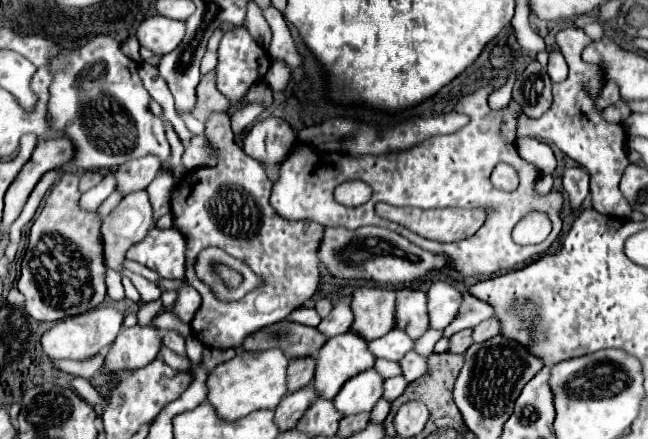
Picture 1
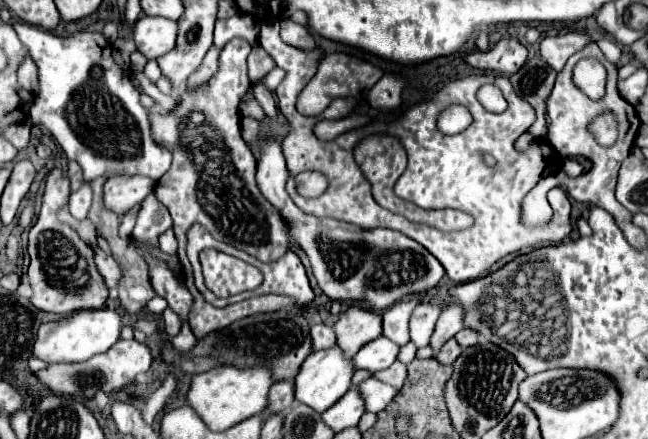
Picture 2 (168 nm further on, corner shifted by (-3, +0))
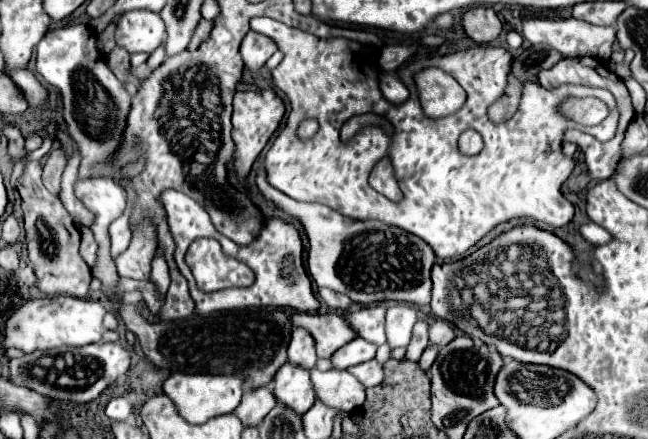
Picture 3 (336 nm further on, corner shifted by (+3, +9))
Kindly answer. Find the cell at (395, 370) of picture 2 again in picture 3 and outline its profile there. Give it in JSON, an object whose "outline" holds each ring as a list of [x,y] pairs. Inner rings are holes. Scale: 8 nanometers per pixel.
{"outline":[[[377,359],[367,361],[367,363],[359,363],[347,369],[351,375],[355,375],[365,387],[375,387],[381,383],[381,379],[385,379],[385,371],[383,371],[383,363],[379,363]]]}

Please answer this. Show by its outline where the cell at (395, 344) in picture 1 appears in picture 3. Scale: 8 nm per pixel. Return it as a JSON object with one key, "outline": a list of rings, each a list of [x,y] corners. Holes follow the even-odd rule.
{"outline":[[[355,337],[349,345],[343,345],[331,357],[331,361],[333,361],[335,369],[347,369],[351,365],[375,359],[375,351],[377,351],[377,345],[369,345],[369,341],[365,341],[363,337]]]}

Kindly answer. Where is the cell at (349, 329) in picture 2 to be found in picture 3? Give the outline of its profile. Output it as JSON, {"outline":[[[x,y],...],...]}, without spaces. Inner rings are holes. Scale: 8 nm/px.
{"outline":[[[335,311],[323,315],[297,313],[293,315],[293,327],[305,327],[315,337],[317,355],[321,359],[331,359],[331,355],[337,349],[341,349],[343,345],[347,345],[357,337],[357,333],[349,329],[349,323],[345,321],[345,313],[335,313]]]}

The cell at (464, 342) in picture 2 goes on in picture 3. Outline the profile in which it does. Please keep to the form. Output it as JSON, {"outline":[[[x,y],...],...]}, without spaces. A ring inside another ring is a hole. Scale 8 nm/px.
{"outline":[[[435,319],[431,323],[431,327],[429,327],[429,339],[431,339],[431,343],[447,345],[449,341],[453,341],[453,337],[457,337],[457,333],[455,333],[455,327],[449,325],[449,321]]]}

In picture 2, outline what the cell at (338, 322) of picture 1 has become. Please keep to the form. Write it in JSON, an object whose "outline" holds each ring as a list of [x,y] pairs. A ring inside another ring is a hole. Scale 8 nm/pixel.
{"outline":[[[315,324],[311,328],[311,342],[313,342],[313,352],[327,350],[327,348],[335,346],[335,332],[331,330],[331,326]]]}

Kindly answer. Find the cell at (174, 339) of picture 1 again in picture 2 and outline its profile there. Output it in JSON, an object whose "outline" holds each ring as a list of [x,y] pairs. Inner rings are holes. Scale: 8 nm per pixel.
{"outline":[[[167,306],[165,310],[163,310],[163,326],[165,326],[165,332],[173,338],[173,336],[177,336],[179,334],[179,330],[181,330],[181,320],[179,320],[179,316]]]}

